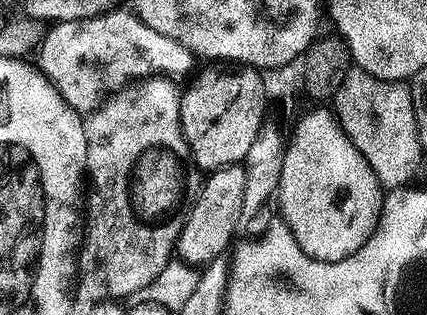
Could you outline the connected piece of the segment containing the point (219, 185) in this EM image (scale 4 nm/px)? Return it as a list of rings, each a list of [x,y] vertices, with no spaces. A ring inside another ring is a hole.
[[[241,165],[220,167],[202,182],[181,235],[177,238],[175,251],[182,263],[208,265],[228,252],[229,242],[240,228],[240,213],[243,208],[246,182],[245,169]]]

